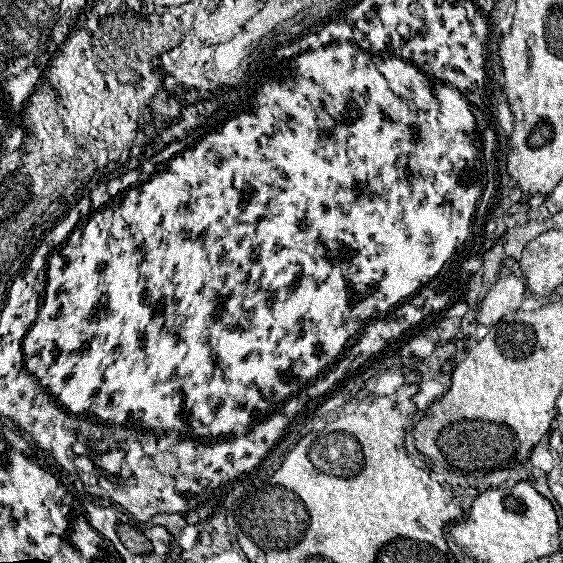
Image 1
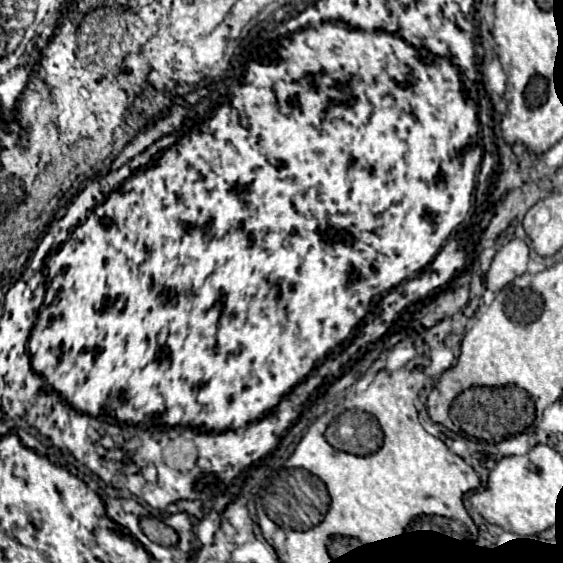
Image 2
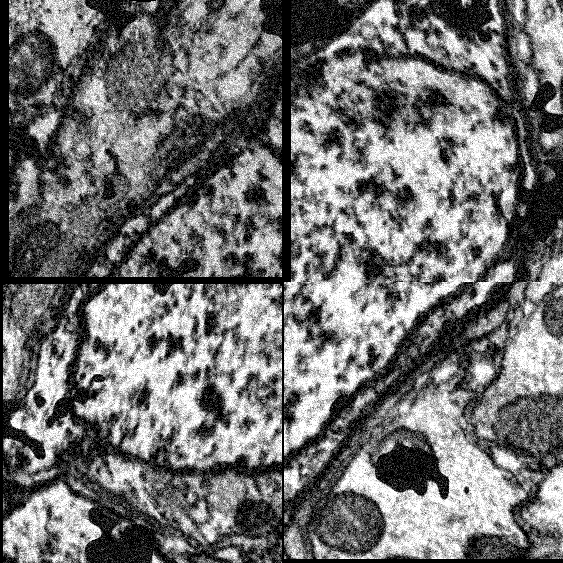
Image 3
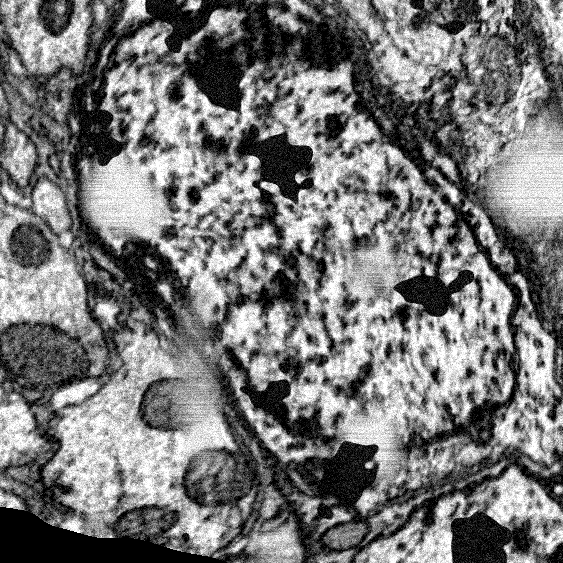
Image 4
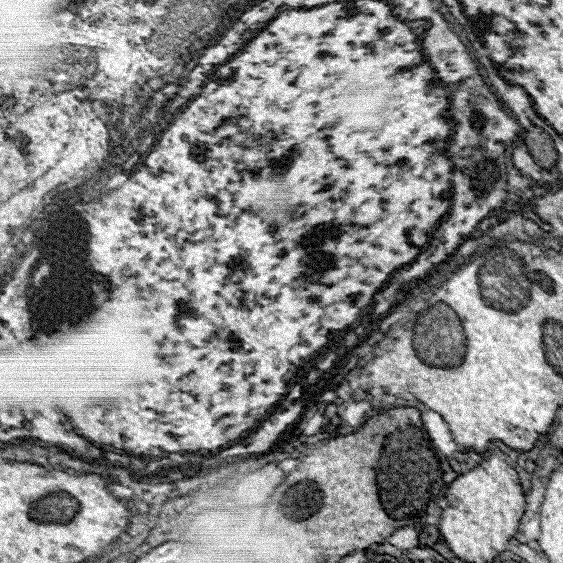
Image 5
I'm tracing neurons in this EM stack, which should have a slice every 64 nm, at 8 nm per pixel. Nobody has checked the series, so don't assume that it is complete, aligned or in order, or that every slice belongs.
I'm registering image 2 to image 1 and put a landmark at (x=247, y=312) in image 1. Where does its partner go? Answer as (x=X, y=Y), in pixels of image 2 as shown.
(x=251, y=299)

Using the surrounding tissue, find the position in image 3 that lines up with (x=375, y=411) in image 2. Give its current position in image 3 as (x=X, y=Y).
(x=420, y=432)

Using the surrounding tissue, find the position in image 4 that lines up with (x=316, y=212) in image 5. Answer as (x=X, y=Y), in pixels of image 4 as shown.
(x=312, y=300)

